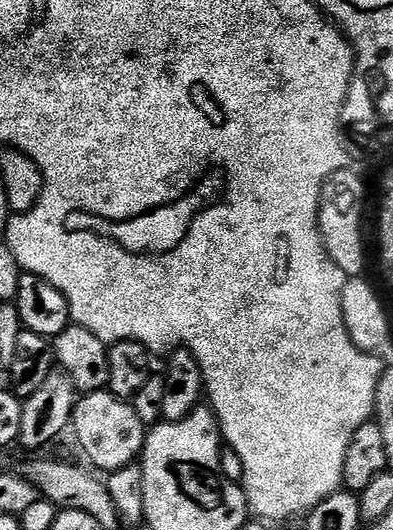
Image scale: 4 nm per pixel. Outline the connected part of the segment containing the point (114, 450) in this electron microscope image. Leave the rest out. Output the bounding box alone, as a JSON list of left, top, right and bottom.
[70,389,146,472]

